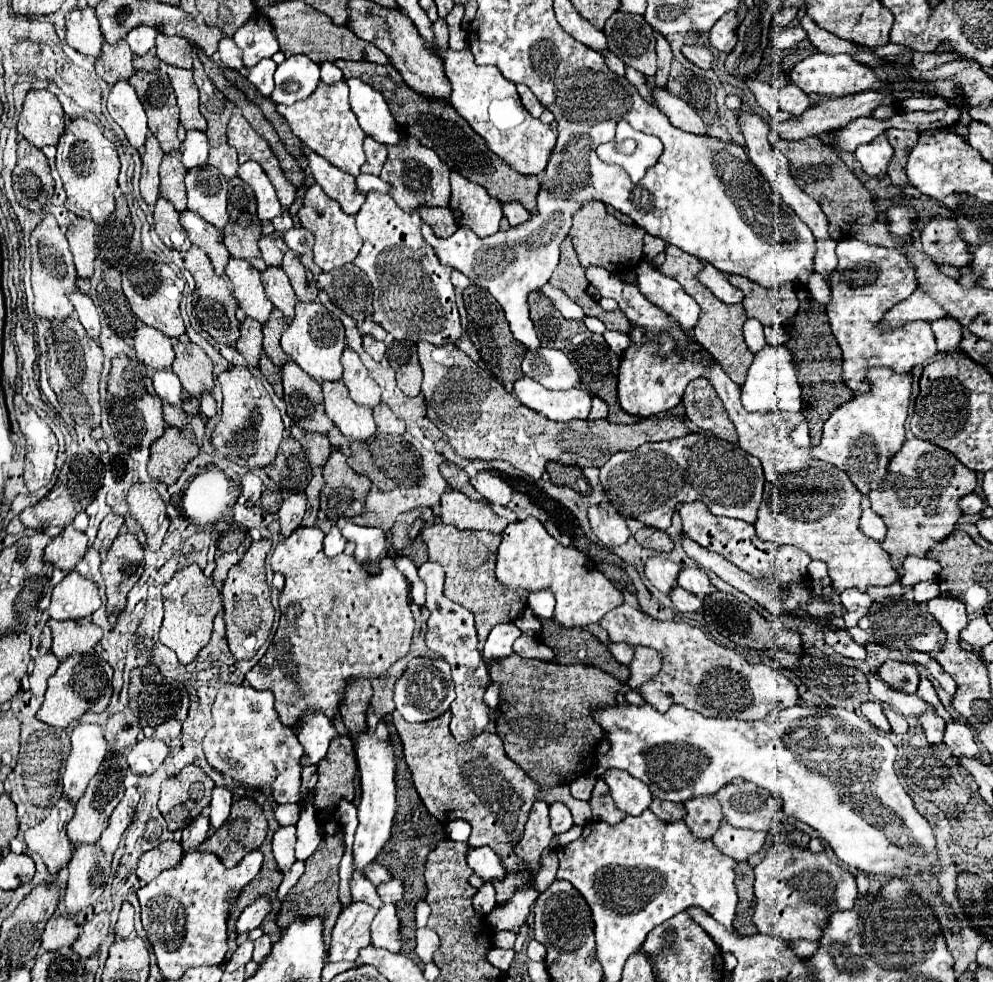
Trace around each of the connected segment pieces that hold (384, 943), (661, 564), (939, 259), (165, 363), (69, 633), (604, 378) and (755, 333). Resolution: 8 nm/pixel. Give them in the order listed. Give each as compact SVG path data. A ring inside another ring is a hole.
M383 904L377 912L377 916L371 922L371 942L377 948L385 948L389 952L399 952L401 942L401 924L397 918L397 910L393 904Z
M651 556L645 564L645 576L657 590L661 590L665 594L669 594L669 588L673 588L677 574L679 574L679 564L671 562L663 556Z
M933 216L921 232L921 244L927 258L937 266L947 264L955 268L965 268L973 260L969 244L961 236L957 220L953 216Z
M139 326L135 330L135 352L137 360L143 362L149 370L157 368L169 368L173 364L173 348L171 338L167 338L161 330L151 326Z
M89 618L81 620L49 620L49 628L53 634L53 654L59 660L65 660L73 652L93 652L97 644L97 636L101 636L101 628L95 626Z
M531 292L529 294L529 308L531 308L531 320L535 324L537 336L541 340L541 346L545 348L557 348L563 350L569 360L573 360L573 366L581 374L581 386L599 396L609 404L609 422L619 422L619 424L635 424L635 416L629 416L617 400L617 372L619 372L619 362L621 358L605 344L605 338L601 334L593 334L587 330L583 320L567 320L561 316L559 310L553 308L549 298L543 292Z
M747 319L743 325L743 335L748 348L756 354L766 344L763 325L755 319Z

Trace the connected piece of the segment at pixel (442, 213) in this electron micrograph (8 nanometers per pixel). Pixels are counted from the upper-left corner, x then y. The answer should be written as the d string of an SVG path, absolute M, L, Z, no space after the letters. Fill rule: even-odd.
M423 208L419 210L419 216L425 224L429 224L439 238L449 238L457 230L455 216L449 208Z

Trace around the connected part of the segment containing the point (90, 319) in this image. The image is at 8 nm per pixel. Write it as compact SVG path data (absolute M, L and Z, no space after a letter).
M81 290L71 292L71 294L69 294L69 300L71 300L71 304L75 306L77 318L79 318L79 322L85 326L87 334L89 334L91 338L97 338L101 326L99 326L99 314L97 314L97 310L95 310L93 300L91 300L87 294L83 294Z

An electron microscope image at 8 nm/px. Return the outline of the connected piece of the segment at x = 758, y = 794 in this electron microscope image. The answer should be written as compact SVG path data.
M753 782L727 784L717 792L723 804L723 818L737 828L769 830L771 820L781 810L783 800L757 788Z

